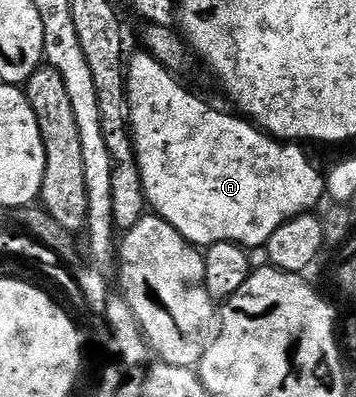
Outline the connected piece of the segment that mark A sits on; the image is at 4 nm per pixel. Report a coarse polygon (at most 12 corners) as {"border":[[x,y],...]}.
{"border":[[125,65],[148,206],[248,250],[312,212],[299,143]]}

